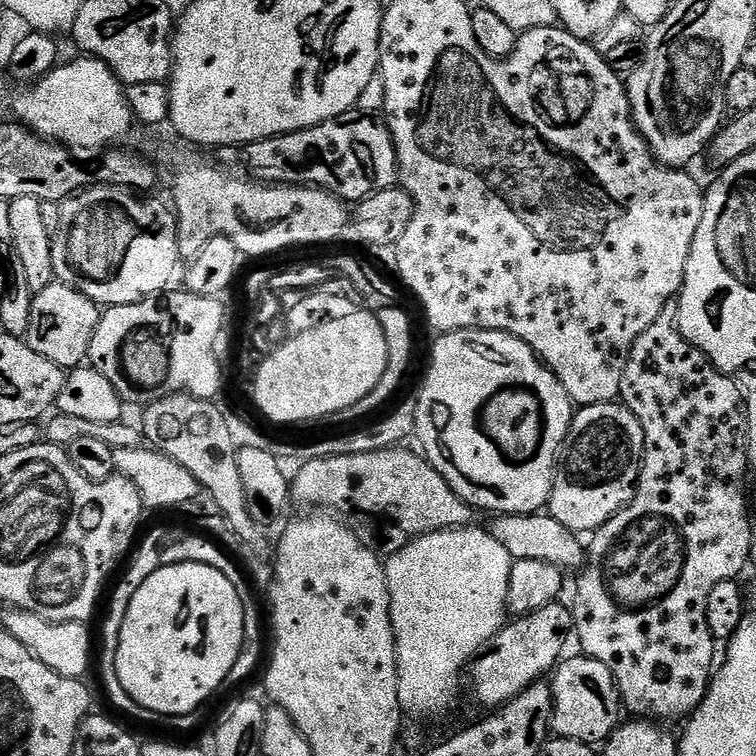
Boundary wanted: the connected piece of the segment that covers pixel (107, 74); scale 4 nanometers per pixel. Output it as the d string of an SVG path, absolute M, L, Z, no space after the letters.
M79 58L73 64L61 63L52 69L48 75L35 81L29 92L24 92L16 100L15 119L21 125L27 126L38 136L63 144L69 150L76 148L107 149L115 140L120 140L134 127L133 112L128 106L125 96L125 85L121 84L115 74L101 60Z

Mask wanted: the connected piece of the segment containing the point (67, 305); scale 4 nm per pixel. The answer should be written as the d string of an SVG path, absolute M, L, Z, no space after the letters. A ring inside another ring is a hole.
M54 282L46 290L35 293L30 306L30 326L26 342L34 354L42 354L46 362L71 370L81 367L88 360L90 342L102 315L101 305L95 304L86 294L65 284Z

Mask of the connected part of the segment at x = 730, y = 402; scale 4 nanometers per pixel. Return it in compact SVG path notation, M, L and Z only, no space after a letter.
M670 303L662 310L662 314L658 318L658 322L654 322L654 326L649 328L638 337L634 342L634 346L630 350L630 358L626 362L626 374L622 374L622 386L620 387L619 399L624 407L628 408L638 418L638 422L642 426L642 434L644 435L644 461L640 463L640 480L636 483L636 493L631 502L623 508L622 511L616 512L614 518L610 518L602 527L591 533L589 543L586 548L586 563L579 573L580 581L576 584L576 604L571 605L572 622L574 625L574 636L578 641L580 639L579 651L583 655L594 658L598 662L602 662L602 666L606 666L610 670L610 674L616 680L616 688L620 692L620 698L625 709L632 711L633 717L641 720L650 720L653 722L665 722L664 720L680 720L691 716L692 711L702 702L704 695L708 693L708 685L712 682L714 675L712 659L716 656L716 648L718 642L710 634L710 622L706 622L706 602L710 599L710 593L714 591L714 586L718 586L718 582L726 582L727 580L737 579L741 574L740 571L748 564L748 555L752 552L752 520L748 517L748 500L744 497L744 479L750 475L748 467L748 443L746 442L746 410L744 409L744 395L740 392L739 383L729 373L718 371L713 364L706 358L706 354L702 354L702 350L695 348L691 342L680 332L678 323L678 308L675 303Z

